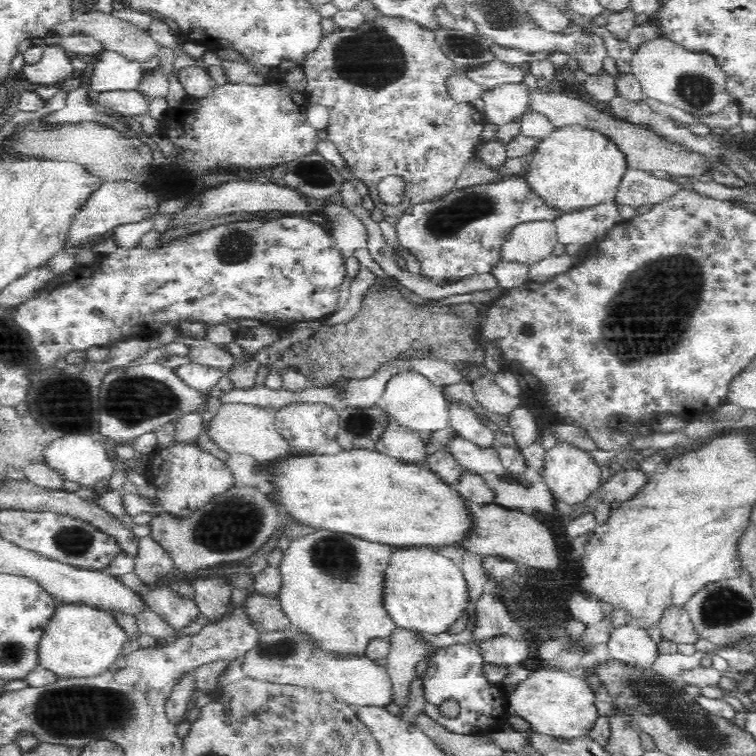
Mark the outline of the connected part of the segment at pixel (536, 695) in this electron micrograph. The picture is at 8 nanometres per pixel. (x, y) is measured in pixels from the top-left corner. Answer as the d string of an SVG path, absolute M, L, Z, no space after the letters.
M540 669L532 672L531 677L511 693L508 715L512 713L523 717L536 733L572 742L588 738L594 730L596 721L600 718L596 700L602 698L603 695L596 693L584 678L577 679L558 670Z

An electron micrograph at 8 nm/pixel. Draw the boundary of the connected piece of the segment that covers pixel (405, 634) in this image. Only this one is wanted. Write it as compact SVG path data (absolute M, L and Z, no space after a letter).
M400 627L394 628L386 638L390 643L386 660L388 674L393 682L393 702L403 712L408 712L410 683L419 668L423 667L426 643L418 639L413 631Z

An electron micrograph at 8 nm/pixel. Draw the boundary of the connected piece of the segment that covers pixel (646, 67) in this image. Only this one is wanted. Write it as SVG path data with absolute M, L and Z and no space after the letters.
M667 37L644 42L631 58L631 73L638 79L643 95L686 110L697 119L724 110L731 96L727 89L730 79L715 56L704 51L690 51Z

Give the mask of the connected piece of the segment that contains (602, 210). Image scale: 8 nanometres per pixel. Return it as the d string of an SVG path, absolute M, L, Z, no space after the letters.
M607 201L564 213L554 221L554 226L560 244L565 247L578 244L580 247L605 238L613 226L623 221L616 203Z

